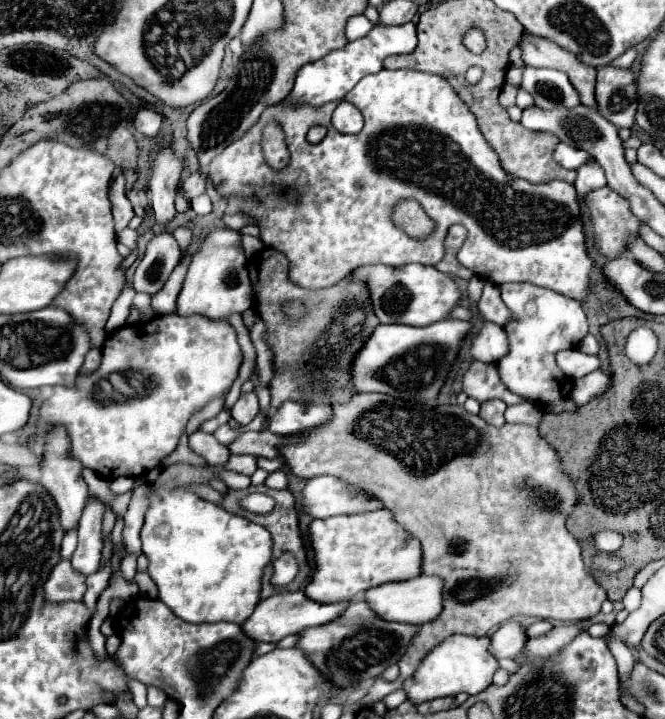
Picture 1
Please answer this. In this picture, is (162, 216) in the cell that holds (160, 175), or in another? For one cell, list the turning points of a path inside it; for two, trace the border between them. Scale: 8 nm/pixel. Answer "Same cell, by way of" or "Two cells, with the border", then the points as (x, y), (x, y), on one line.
Same cell, by way of (159, 207)

